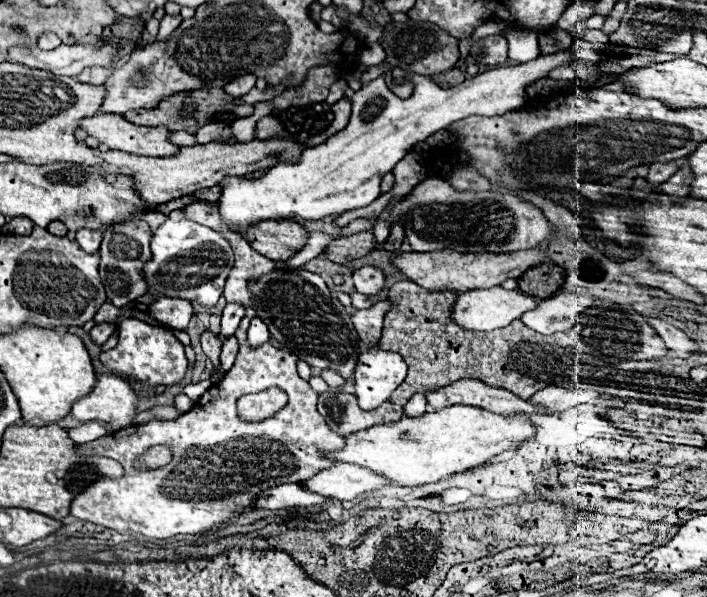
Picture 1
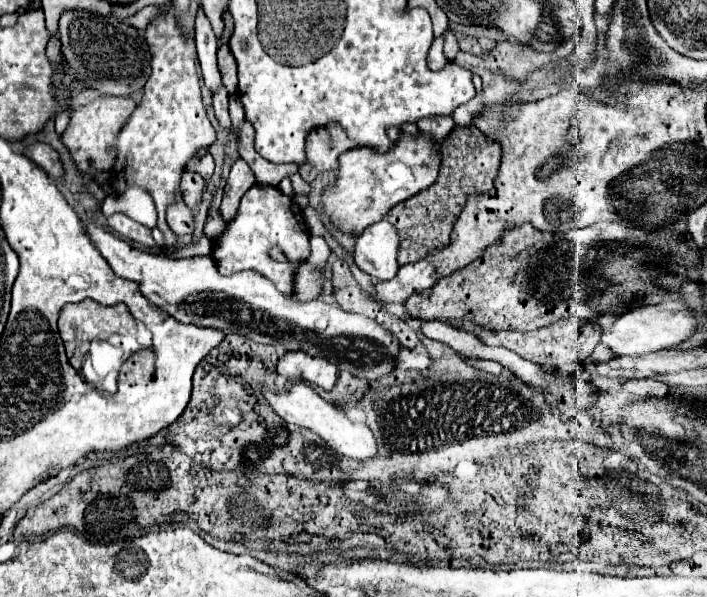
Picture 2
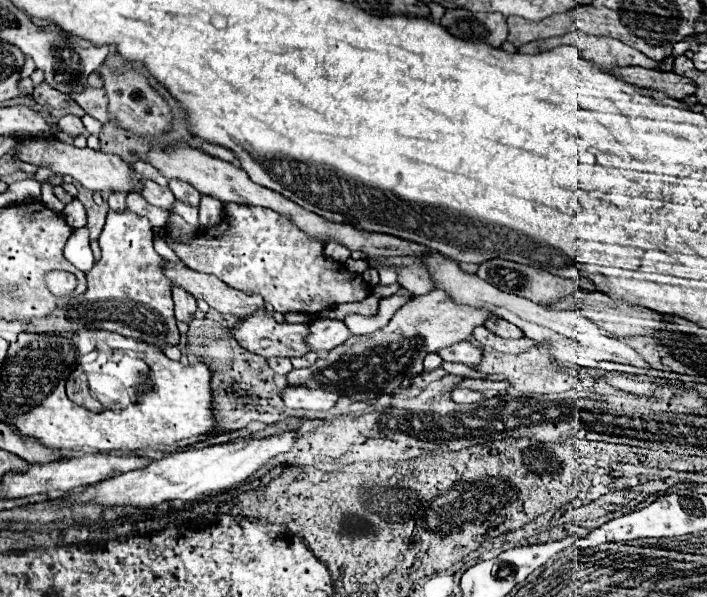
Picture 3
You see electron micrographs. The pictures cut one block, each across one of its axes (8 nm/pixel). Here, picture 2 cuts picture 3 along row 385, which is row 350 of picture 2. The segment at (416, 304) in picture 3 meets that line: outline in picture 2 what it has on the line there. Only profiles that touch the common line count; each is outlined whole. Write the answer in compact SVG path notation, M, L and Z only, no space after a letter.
M88 224L86 232L116 276L138 282L144 298L178 322L216 328L224 334L242 334L260 344L282 344L290 352L302 350L310 352L310 356L318 356L320 350L320 356L334 360L340 372L348 370L362 380L378 380L396 366L400 344L394 334L366 316L342 310L336 302L298 302L296 296L282 296L282 292L258 272L222 276L208 256L180 260L158 256L130 246L98 224Z

